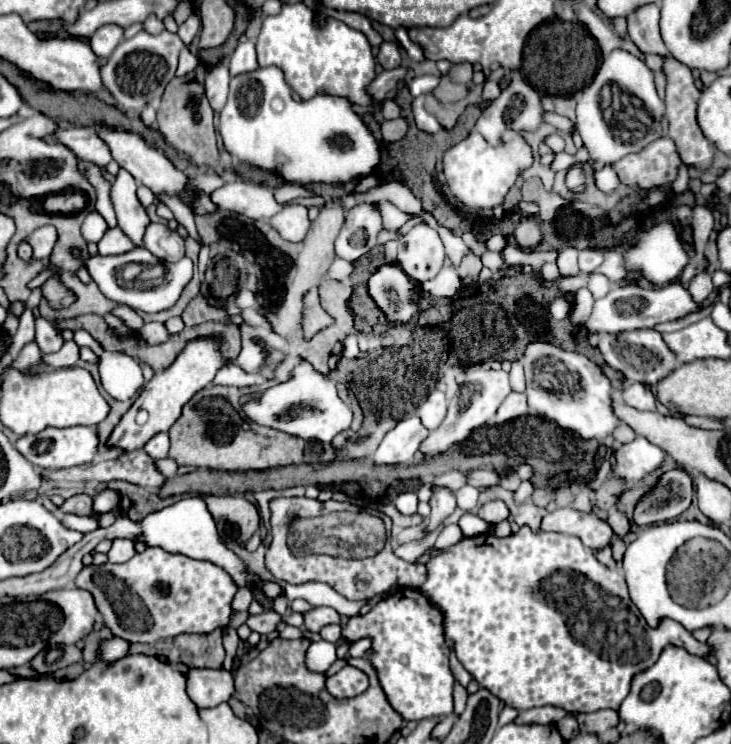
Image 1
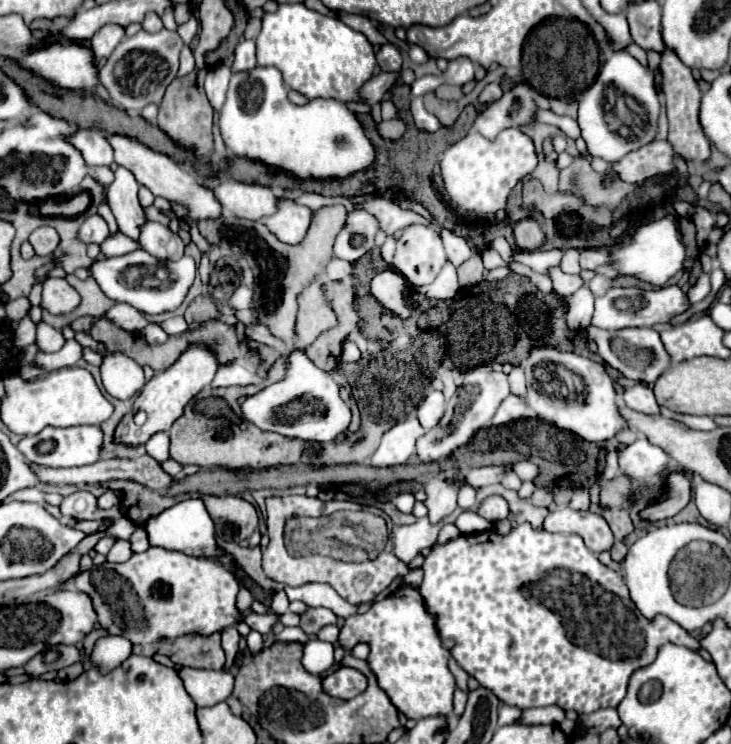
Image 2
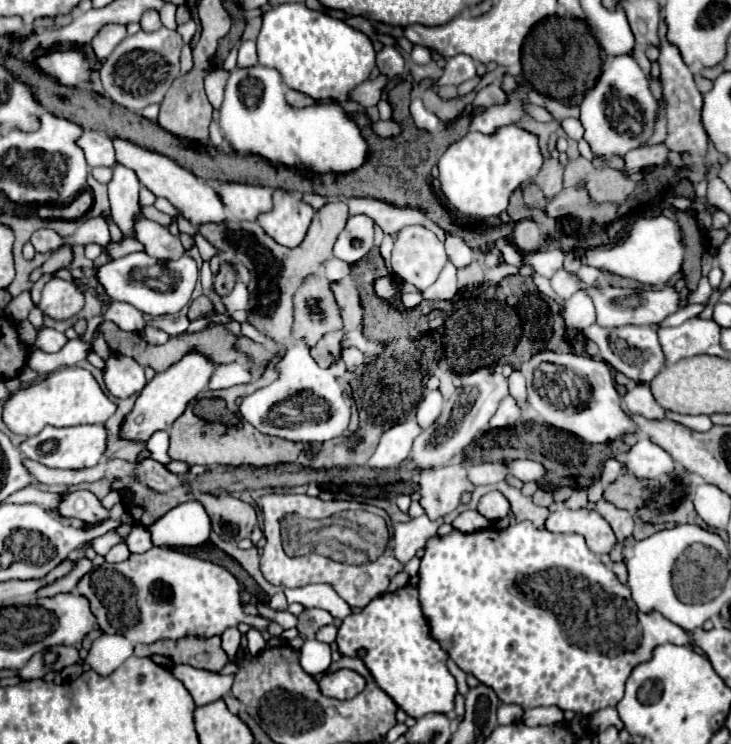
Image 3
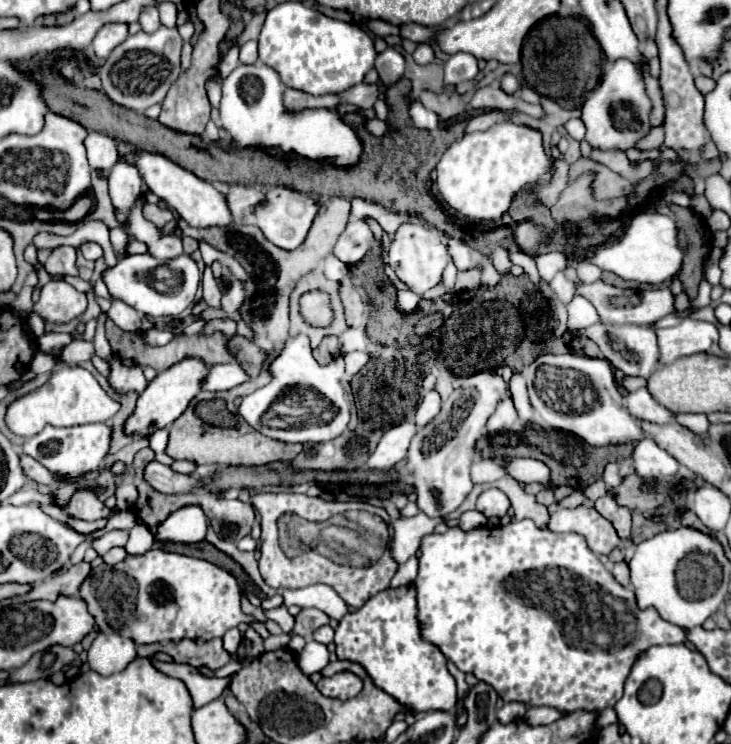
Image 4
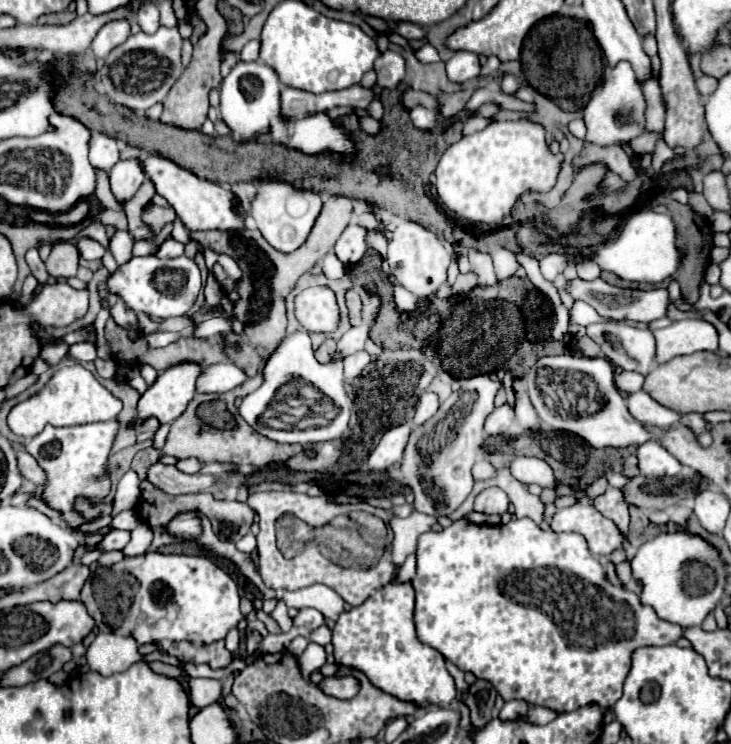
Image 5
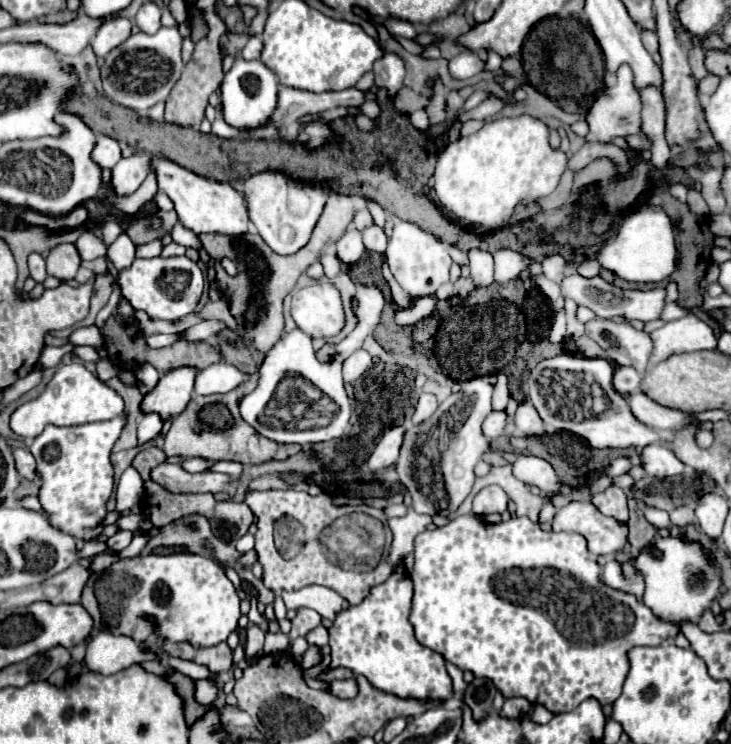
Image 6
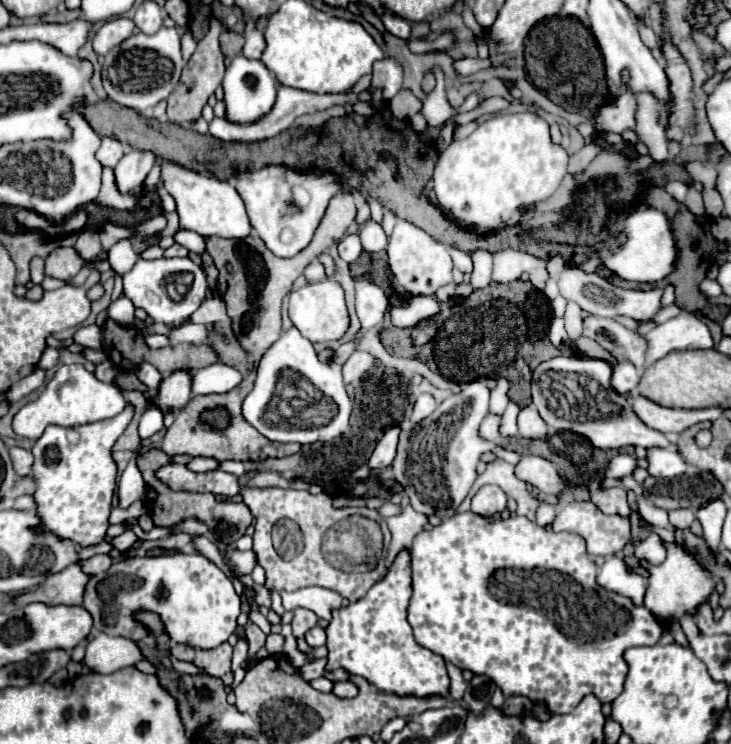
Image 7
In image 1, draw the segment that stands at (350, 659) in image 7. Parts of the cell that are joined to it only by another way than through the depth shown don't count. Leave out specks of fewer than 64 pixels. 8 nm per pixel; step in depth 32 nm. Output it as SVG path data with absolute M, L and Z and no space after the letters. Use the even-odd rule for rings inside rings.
M398 588L366 614L348 618L348 624L342 628L342 638L348 644L372 638L370 662L390 704L404 720L442 718L452 714L454 676L448 666L450 650L444 644L442 616L428 604L428 598L420 590Z

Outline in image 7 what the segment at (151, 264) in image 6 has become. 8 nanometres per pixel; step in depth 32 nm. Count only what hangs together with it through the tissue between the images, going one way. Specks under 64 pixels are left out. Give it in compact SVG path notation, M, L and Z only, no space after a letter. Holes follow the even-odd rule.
M138 258L134 268L122 276L124 294L134 302L136 308L144 308L154 322L168 326L180 326L190 320L190 316L200 308L206 298L208 284L206 274L190 258L160 258L144 260Z

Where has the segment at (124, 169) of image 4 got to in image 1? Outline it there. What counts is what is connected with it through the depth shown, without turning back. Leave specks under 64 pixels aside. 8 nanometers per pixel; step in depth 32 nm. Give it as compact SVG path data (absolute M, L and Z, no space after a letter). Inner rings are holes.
M124 168L118 170L116 174L116 182L110 188L110 200L118 218L118 226L120 230L136 244L142 246L142 236L146 226L150 224L150 218L144 210L144 206L140 204L140 200L136 198L136 180L132 178L130 172L126 172Z

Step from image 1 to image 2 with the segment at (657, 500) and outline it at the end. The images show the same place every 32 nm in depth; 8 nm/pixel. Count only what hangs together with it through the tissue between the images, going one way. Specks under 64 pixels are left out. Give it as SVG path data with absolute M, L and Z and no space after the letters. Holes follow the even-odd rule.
M638 438L636 446L630 444L620 452L620 470L630 476L632 485L637 486L650 476L659 475L661 484L668 473L668 455L658 446L650 444L646 438ZM672 472L668 474L668 494L662 502L650 506L644 516L640 518L648 518L648 520L664 520L670 518L674 514L678 514L690 500L690 482L686 480L684 474L680 472Z

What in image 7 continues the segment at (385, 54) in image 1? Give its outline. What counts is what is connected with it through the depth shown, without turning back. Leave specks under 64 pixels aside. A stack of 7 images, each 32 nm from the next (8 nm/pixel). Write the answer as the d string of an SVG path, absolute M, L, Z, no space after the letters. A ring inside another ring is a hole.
M384 58L374 64L372 70L372 88L382 90L384 100L392 100L402 88L402 68L392 58Z

